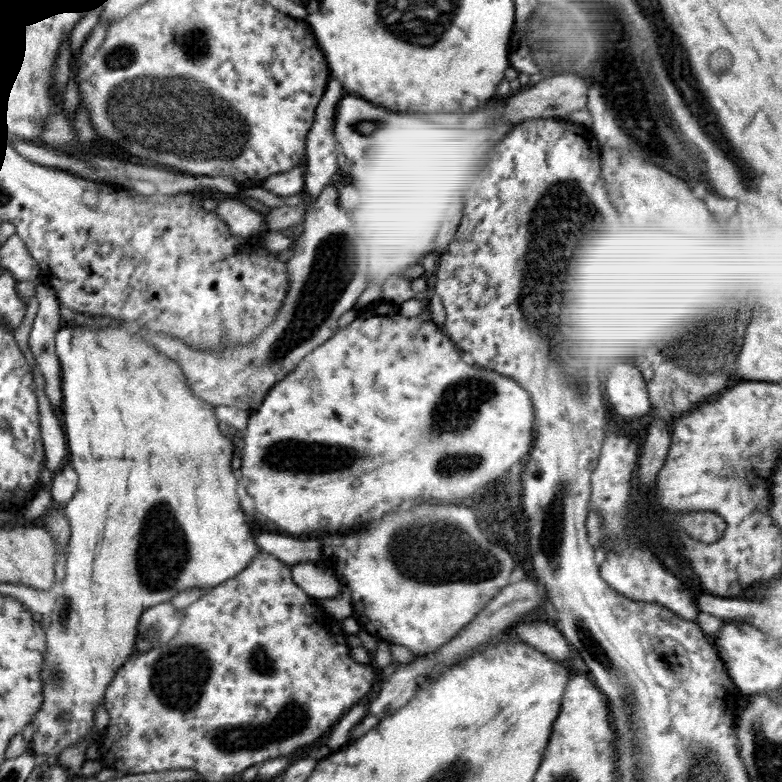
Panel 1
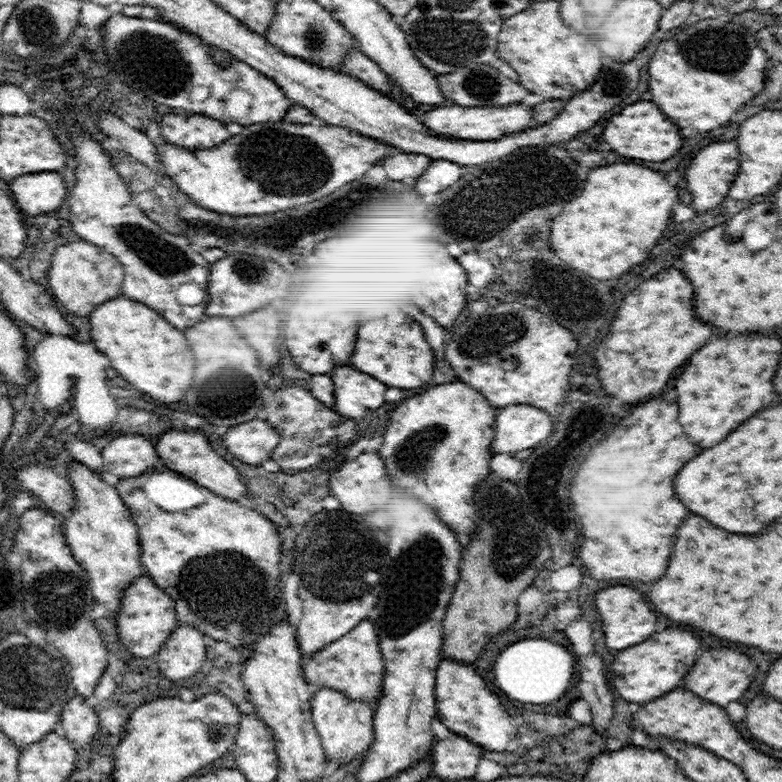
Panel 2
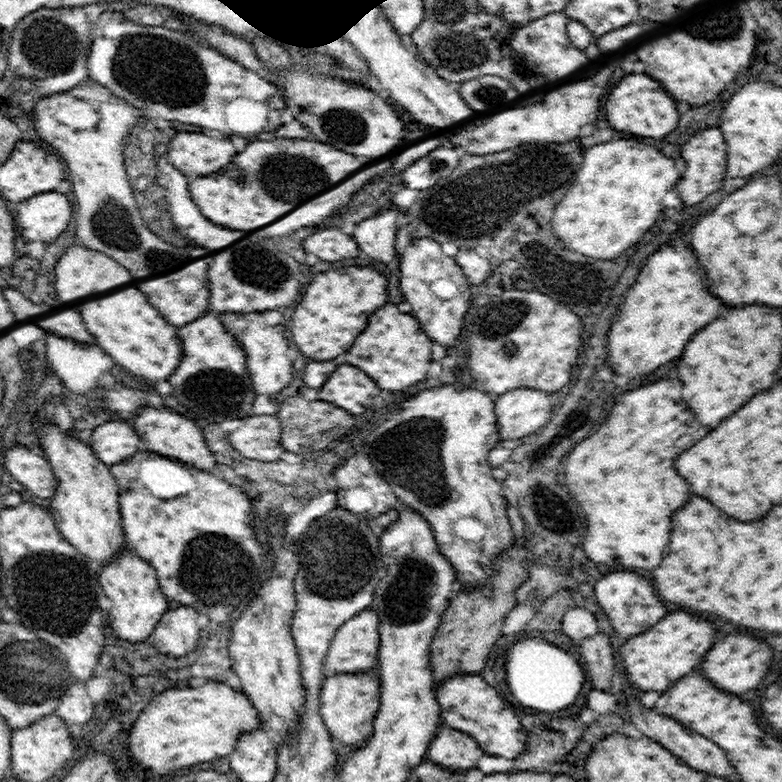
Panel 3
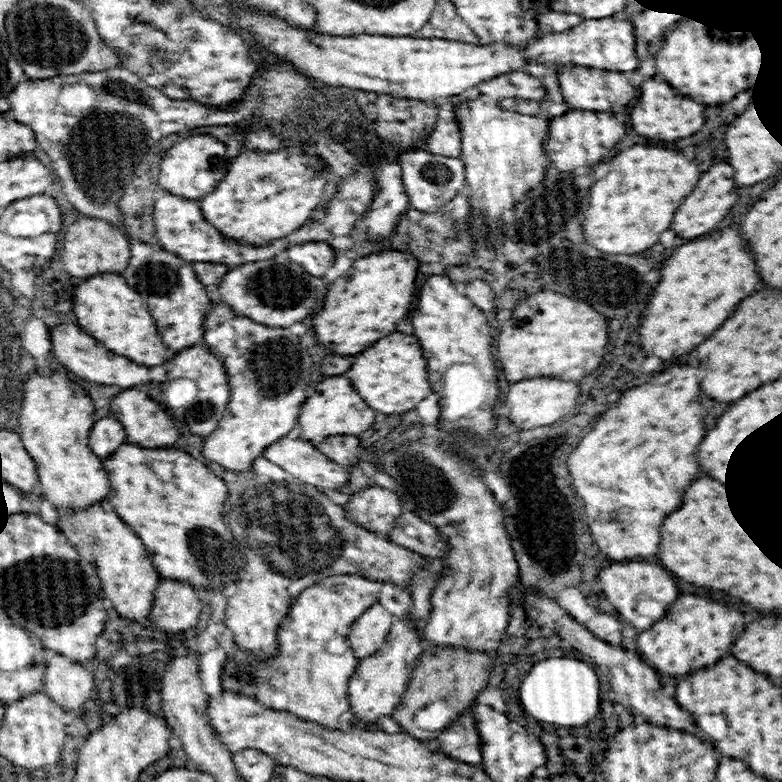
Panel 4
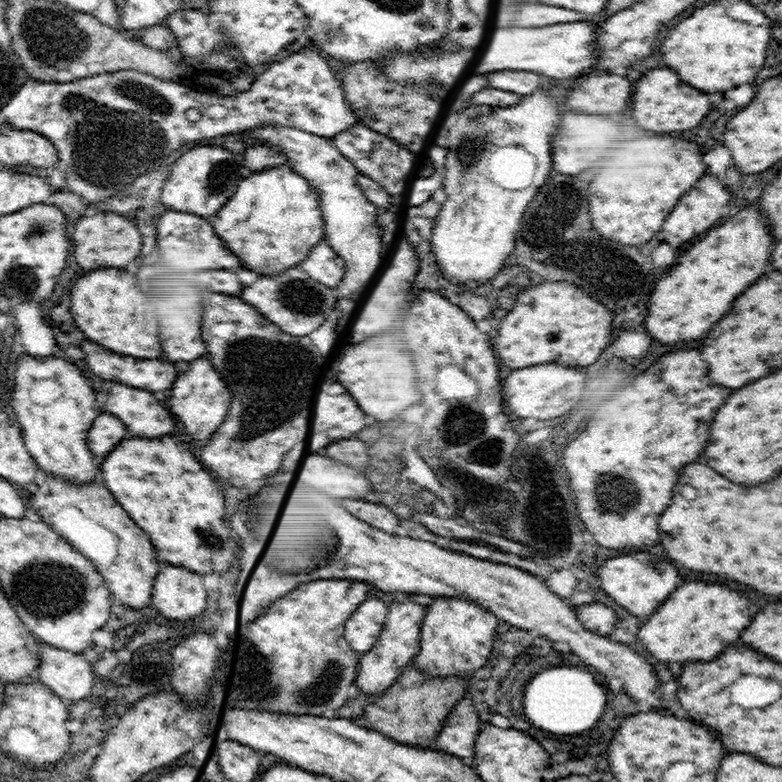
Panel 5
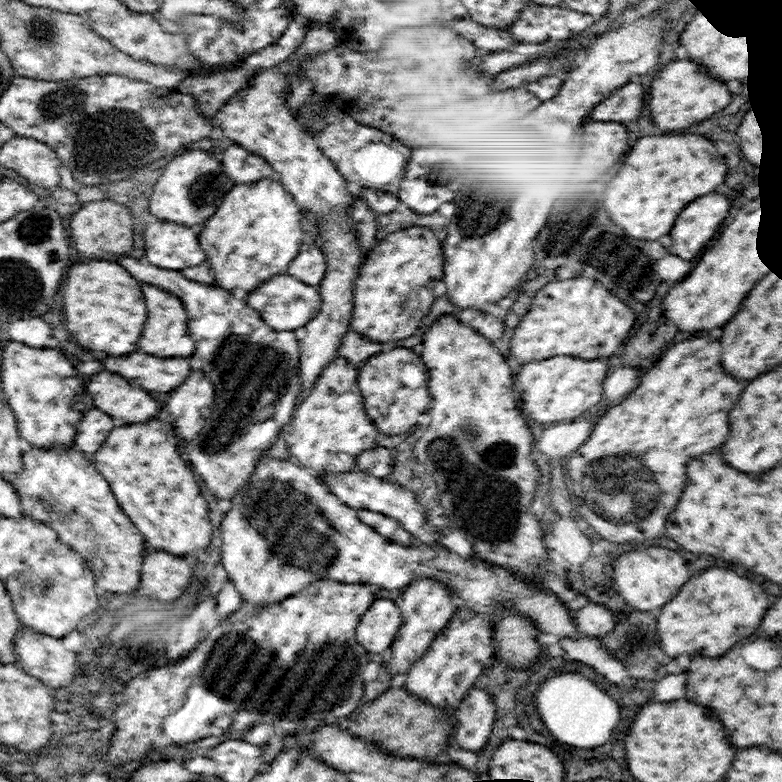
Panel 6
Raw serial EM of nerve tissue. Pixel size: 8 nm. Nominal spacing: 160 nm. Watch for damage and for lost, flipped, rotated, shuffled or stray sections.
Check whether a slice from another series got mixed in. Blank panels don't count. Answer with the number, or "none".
1

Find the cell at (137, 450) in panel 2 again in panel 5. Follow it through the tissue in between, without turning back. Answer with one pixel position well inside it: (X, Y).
(107, 431)

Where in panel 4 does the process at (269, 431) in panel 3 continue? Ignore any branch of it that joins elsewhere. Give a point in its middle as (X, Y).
(302, 460)

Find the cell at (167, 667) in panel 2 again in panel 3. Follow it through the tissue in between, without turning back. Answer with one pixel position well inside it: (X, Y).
(177, 633)

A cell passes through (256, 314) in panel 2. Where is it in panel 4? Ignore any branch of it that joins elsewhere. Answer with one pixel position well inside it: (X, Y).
(269, 371)

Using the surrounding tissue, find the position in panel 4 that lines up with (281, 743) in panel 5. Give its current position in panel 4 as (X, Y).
(289, 746)

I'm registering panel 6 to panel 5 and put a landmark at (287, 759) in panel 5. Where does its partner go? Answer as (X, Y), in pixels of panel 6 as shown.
(295, 762)

